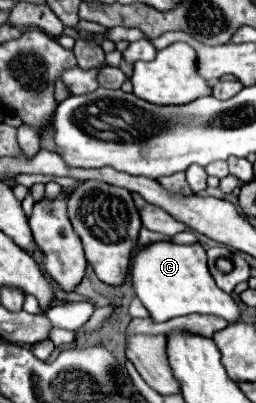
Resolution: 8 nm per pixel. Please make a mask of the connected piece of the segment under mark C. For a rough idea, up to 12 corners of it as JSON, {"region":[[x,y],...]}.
{"region":[[154,242],[130,262],[156,322],[240,310],[196,244]]}

